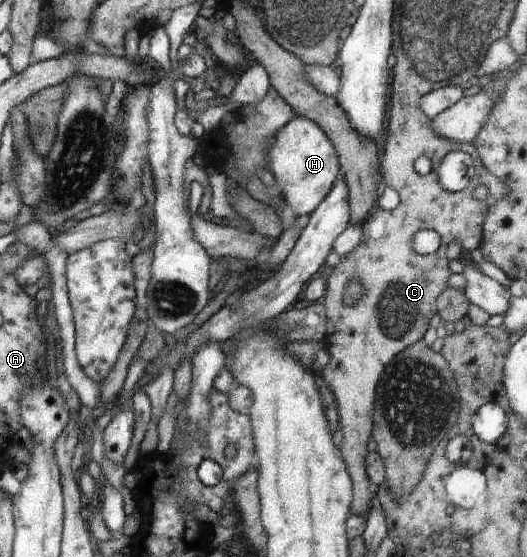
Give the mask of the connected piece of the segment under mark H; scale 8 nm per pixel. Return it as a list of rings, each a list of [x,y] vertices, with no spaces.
[[[296,115],[283,129],[271,139],[267,149],[267,167],[275,177],[272,190],[285,201],[285,205],[299,217],[311,216],[311,213],[327,198],[341,172],[339,157],[329,135],[319,123]]]

